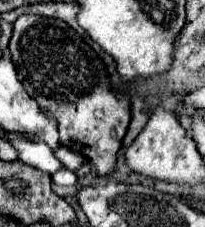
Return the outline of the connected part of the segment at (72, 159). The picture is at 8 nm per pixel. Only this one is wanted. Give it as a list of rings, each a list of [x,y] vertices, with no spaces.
[[[60,145],[58,150],[54,152],[54,155],[58,160],[62,160],[62,164],[64,164],[64,168],[68,168],[70,172],[76,172],[82,164],[84,164],[84,156],[80,156],[80,154],[76,154],[76,152],[72,152],[70,148],[66,148],[66,146]]]

